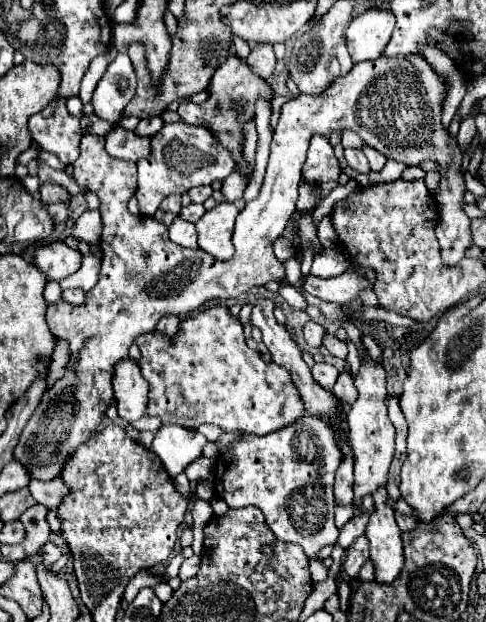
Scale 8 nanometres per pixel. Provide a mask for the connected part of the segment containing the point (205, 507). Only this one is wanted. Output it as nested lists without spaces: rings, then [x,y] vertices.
[[[203,499],[193,501],[191,503],[191,515],[193,515],[193,533],[195,533],[191,549],[195,555],[201,555],[201,551],[203,551],[203,527],[213,517],[211,503],[203,501]]]

